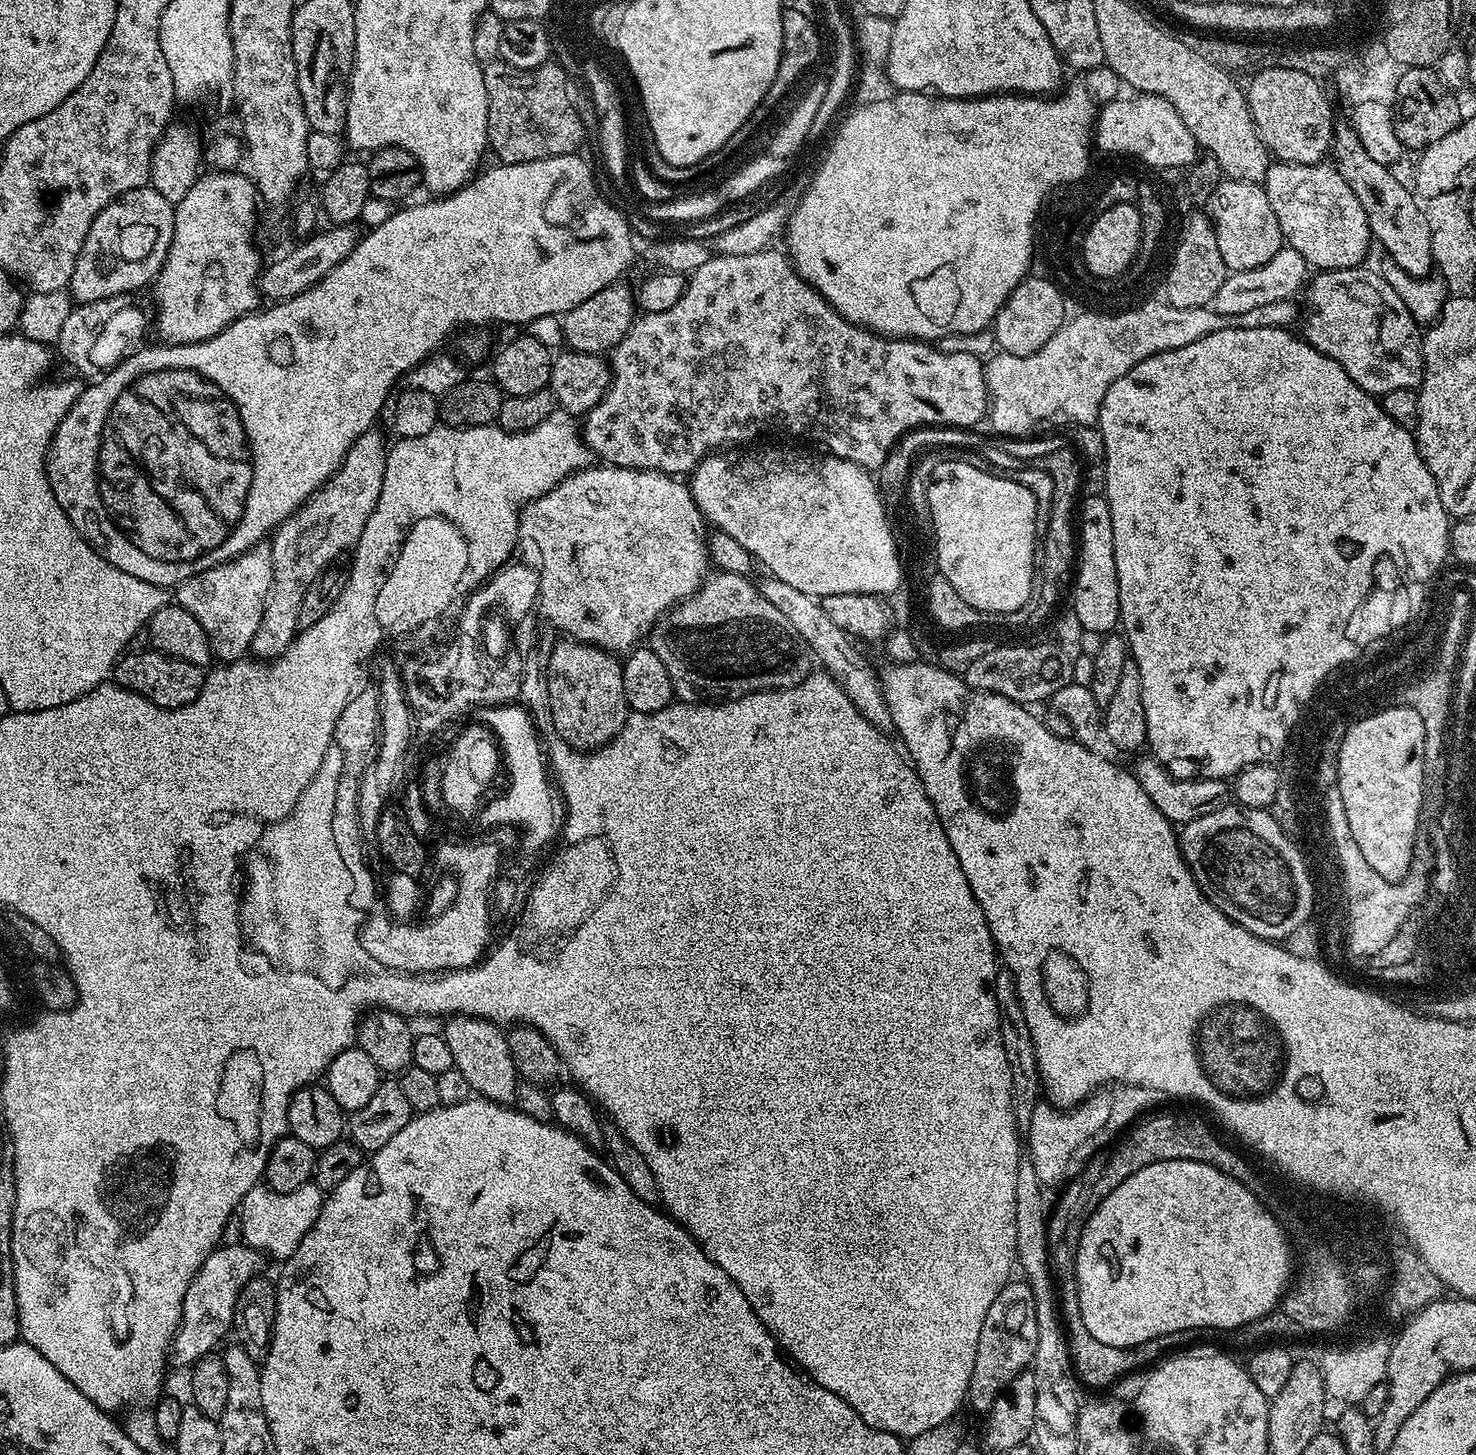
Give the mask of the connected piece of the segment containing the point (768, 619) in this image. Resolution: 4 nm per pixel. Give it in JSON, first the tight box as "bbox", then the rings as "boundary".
{"bbox":[646,571,810,702],"boundary":[[[713,571],[705,576],[700,589],[675,608],[664,613],[646,637],[647,647],[662,658],[673,685],[688,702],[723,702],[737,700],[752,692],[769,688],[789,688],[800,684],[810,671],[810,652],[803,640],[786,622],[786,617],[760,593],[748,576],[733,572]]]}

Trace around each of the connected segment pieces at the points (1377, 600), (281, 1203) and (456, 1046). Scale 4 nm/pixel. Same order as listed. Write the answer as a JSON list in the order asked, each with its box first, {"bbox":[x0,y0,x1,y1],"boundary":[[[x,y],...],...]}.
[{"bbox":[1098,326,1450,780],"boundary":[[[1229,326],[1196,342],[1190,342],[1178,350],[1159,352],[1134,366],[1118,382],[1106,390],[1106,398],[1100,403],[1100,419],[1098,427],[1104,443],[1104,491],[1102,493],[1110,506],[1110,522],[1114,522],[1114,566],[1118,570],[1118,602],[1120,603],[1120,622],[1122,635],[1128,641],[1131,663],[1138,666],[1138,674],[1142,682],[1142,710],[1146,710],[1146,726],[1148,727],[1147,747],[1152,747],[1151,755],[1161,762],[1174,758],[1188,758],[1202,769],[1209,780],[1223,780],[1235,777],[1236,773],[1251,768],[1254,764],[1266,764],[1284,756],[1286,747],[1285,725],[1290,722],[1290,706],[1297,705],[1308,685],[1325,672],[1332,660],[1340,660],[1346,653],[1357,652],[1368,648],[1372,640],[1379,640],[1384,632],[1389,631],[1395,622],[1406,619],[1416,609],[1416,604],[1424,596],[1424,580],[1432,576],[1437,566],[1445,567],[1450,556],[1448,533],[1450,517],[1442,506],[1442,498],[1438,494],[1438,486],[1434,474],[1422,462],[1422,454],[1416,445],[1415,435],[1409,429],[1398,426],[1390,414],[1386,414],[1383,403],[1366,390],[1362,390],[1342,370],[1334,358],[1313,348],[1303,335],[1292,333],[1288,328],[1238,328]]]},{"bbox":[238,1182,325,1262],"boundary":[[[309,1182],[298,1186],[298,1190],[279,1192],[267,1186],[257,1186],[240,1199],[238,1220],[240,1216],[240,1232],[243,1243],[260,1253],[272,1255],[277,1262],[283,1262],[298,1250],[298,1242],[306,1238],[306,1234],[314,1226],[318,1214],[324,1205],[325,1193],[319,1186]]]},{"bbox":[442,1016,518,1105],"boundary":[[[453,1016],[445,1019],[443,1024],[442,1035],[446,1046],[450,1046],[452,1063],[462,1070],[462,1078],[470,1082],[473,1093],[485,1100],[493,1100],[495,1104],[511,1105],[518,1096],[518,1077],[507,1045],[507,1035],[501,1025],[480,1016]]]}]

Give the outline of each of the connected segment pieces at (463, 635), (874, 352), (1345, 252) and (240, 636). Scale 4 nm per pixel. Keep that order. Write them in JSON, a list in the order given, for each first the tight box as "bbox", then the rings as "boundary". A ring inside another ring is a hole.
[{"bbox":[424,560,540,688],"boundary":[[[515,560],[509,561],[492,573],[486,583],[468,594],[463,609],[460,611],[459,620],[455,624],[453,636],[446,645],[442,664],[424,666],[428,668],[428,676],[424,676],[424,684],[428,684],[428,688],[446,688],[446,684],[450,684],[452,680],[478,682],[496,672],[495,667],[490,666],[492,659],[482,643],[484,622],[487,616],[495,611],[492,610],[495,607],[504,609],[503,615],[509,621],[520,622],[526,618],[524,616],[532,606],[535,607],[540,593],[539,571],[533,565],[530,566]],[[472,672],[478,676],[472,676]]]},{"bbox":[582,250,990,474],"boundary":[[[765,250],[754,254],[742,254],[740,257],[726,256],[719,254],[712,254],[708,262],[703,263],[699,268],[694,269],[693,272],[687,277],[684,285],[684,292],[681,297],[675,302],[674,306],[671,306],[668,310],[662,310],[660,313],[647,313],[641,315],[633,323],[632,327],[629,328],[627,334],[617,342],[616,347],[611,349],[610,352],[610,383],[608,388],[604,392],[604,397],[589,410],[582,420],[582,439],[585,444],[588,445],[588,451],[595,454],[597,457],[600,456],[605,465],[615,466],[617,468],[642,468],[650,472],[666,472],[669,474],[684,474],[691,473],[692,469],[704,459],[705,456],[709,455],[713,450],[723,449],[725,446],[740,446],[745,442],[752,442],[755,436],[760,436],[763,432],[768,432],[771,428],[781,428],[784,432],[789,432],[792,436],[805,436],[808,440],[821,440],[825,444],[825,449],[830,450],[831,455],[841,456],[844,460],[849,460],[855,464],[861,464],[863,468],[869,470],[879,469],[881,463],[891,452],[893,444],[900,439],[901,435],[909,430],[915,430],[921,426],[947,426],[957,430],[968,430],[971,429],[971,424],[976,424],[980,419],[985,419],[986,413],[989,411],[990,405],[988,403],[988,381],[986,379],[986,368],[976,356],[971,356],[968,352],[939,352],[939,347],[933,346],[931,343],[922,340],[901,340],[899,338],[885,338],[883,336],[875,335],[868,331],[866,328],[860,327],[859,324],[852,324],[849,320],[844,320],[832,309],[831,306],[826,302],[826,298],[822,298],[822,294],[818,294],[818,290],[814,290],[812,287],[801,278],[795,268],[792,267],[791,260],[788,259],[787,255],[783,251],[772,252],[773,250]],[[884,384],[884,388],[888,392],[892,392],[888,396],[888,420],[896,428],[884,428],[880,433],[872,432],[872,403],[875,402],[876,396],[872,393],[872,388],[880,388]]]},{"bbox":[1262,161,1372,271],"boundary":[[[1275,161],[1262,181],[1270,208],[1278,218],[1287,247],[1300,254],[1313,269],[1332,271],[1359,267],[1372,245],[1366,212],[1350,184],[1328,162],[1319,164]]]},{"bbox":[174,542,273,661],"boundary":[[[261,542],[225,564],[183,580],[175,589],[174,600],[204,627],[212,651],[217,657],[221,656],[221,661],[239,660],[251,649],[252,639],[258,634],[273,578],[272,546]]]}]

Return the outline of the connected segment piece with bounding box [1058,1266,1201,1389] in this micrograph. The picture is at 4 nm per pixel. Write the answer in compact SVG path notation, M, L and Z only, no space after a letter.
M1073 1266L1063 1267L1058 1271L1058 1312L1062 1317L1063 1327L1066 1329L1069 1354L1072 1359L1072 1371L1079 1383L1088 1388L1108 1388L1115 1380L1123 1378L1127 1372L1140 1368L1143 1364L1152 1366L1161 1358L1169 1354L1188 1350L1191 1344L1200 1340L1201 1333L1196 1330L1182 1330L1174 1334L1166 1334L1154 1338L1150 1342L1140 1344L1137 1348L1119 1348L1118 1346L1106 1346L1106 1342L1098 1342L1090 1330L1086 1330L1086 1322L1082 1322L1082 1314L1078 1306L1078 1294L1076 1293L1076 1277Z

